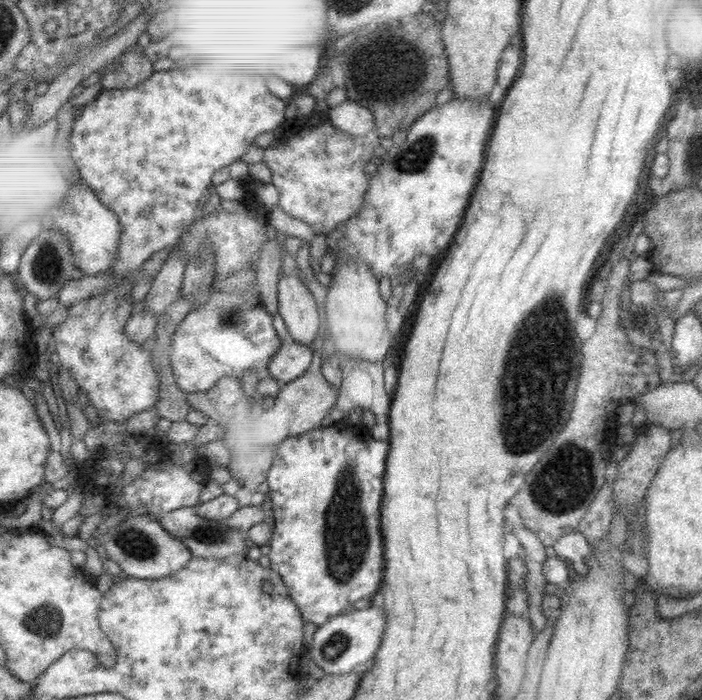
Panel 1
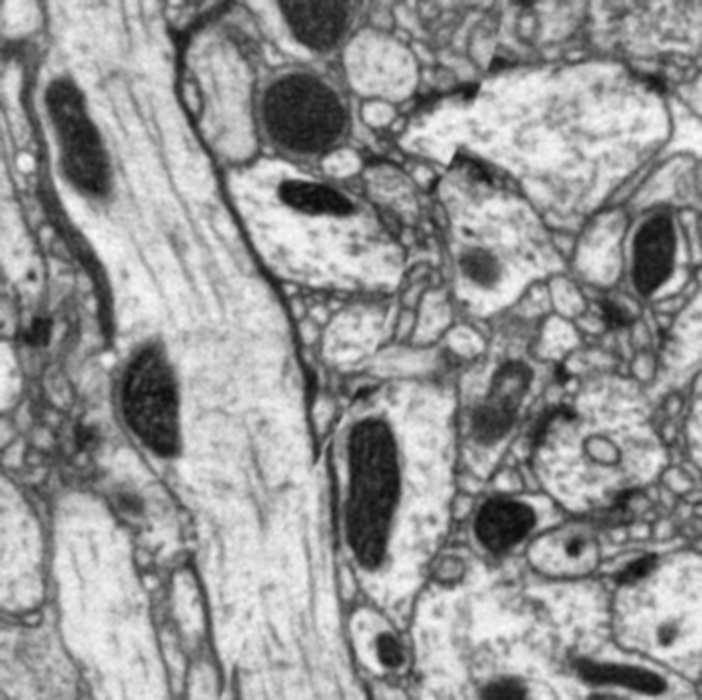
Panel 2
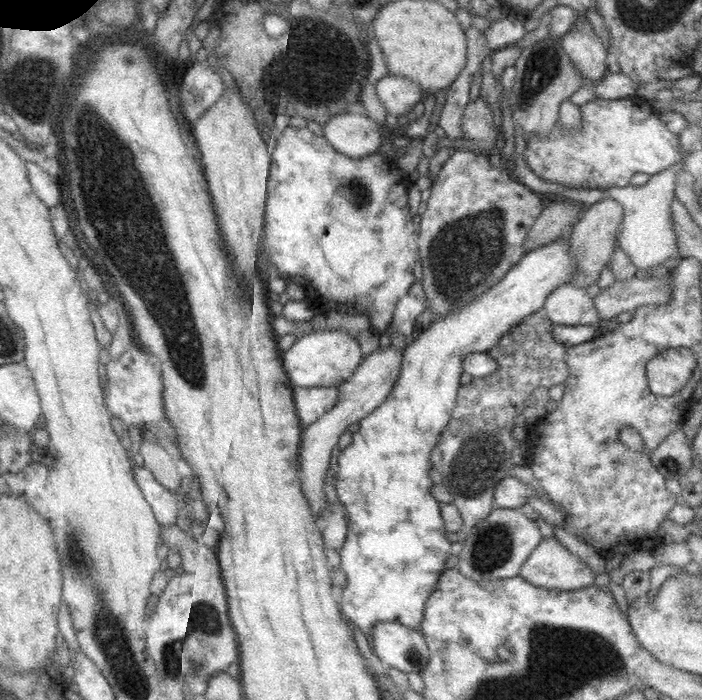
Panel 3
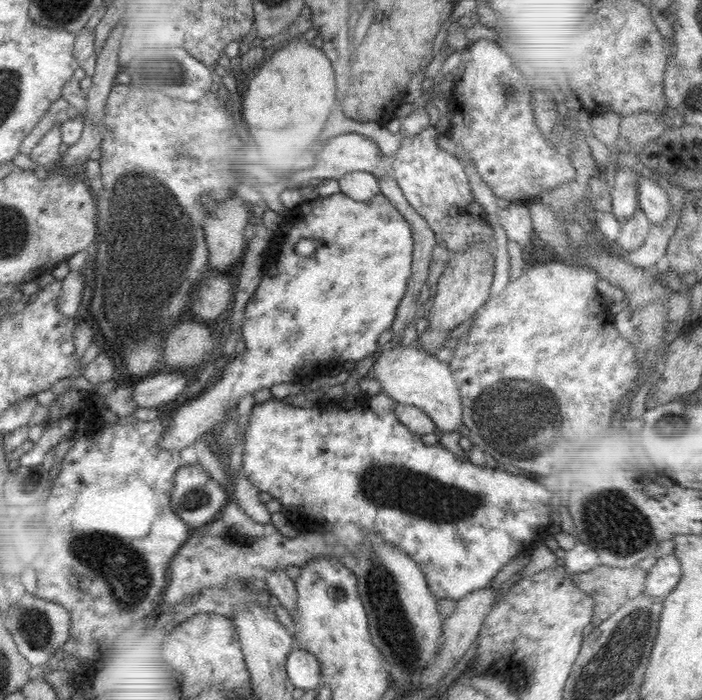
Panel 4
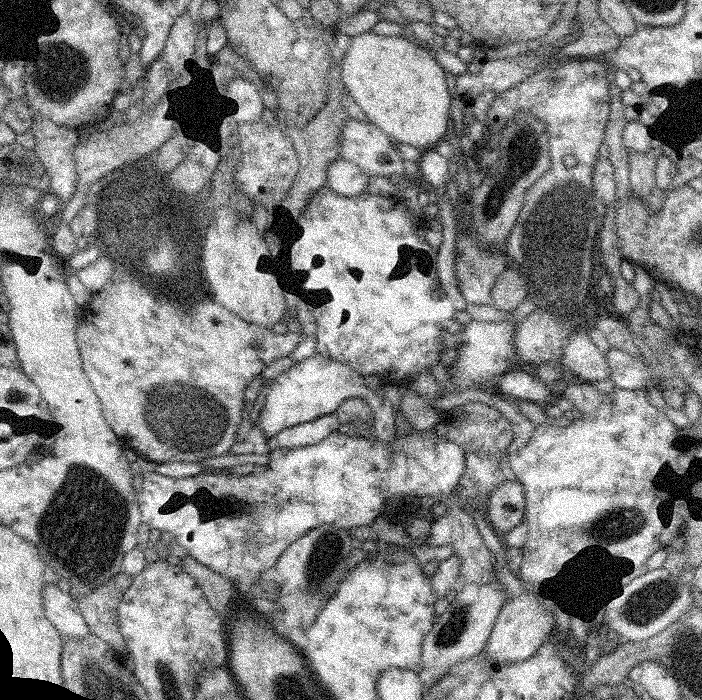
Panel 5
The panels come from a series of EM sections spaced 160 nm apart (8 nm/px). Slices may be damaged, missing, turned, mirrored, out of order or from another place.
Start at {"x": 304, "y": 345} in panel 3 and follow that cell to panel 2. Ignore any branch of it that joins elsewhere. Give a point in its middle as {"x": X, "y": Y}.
{"x": 352, "y": 340}

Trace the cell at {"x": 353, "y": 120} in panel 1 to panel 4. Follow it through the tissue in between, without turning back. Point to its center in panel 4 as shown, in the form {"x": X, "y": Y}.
{"x": 361, "y": 186}

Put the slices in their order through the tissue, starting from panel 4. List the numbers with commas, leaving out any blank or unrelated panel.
4, 5, 3, 2, 1

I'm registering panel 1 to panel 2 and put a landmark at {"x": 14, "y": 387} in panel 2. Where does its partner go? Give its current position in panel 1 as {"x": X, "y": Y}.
{"x": 669, "y": 375}

